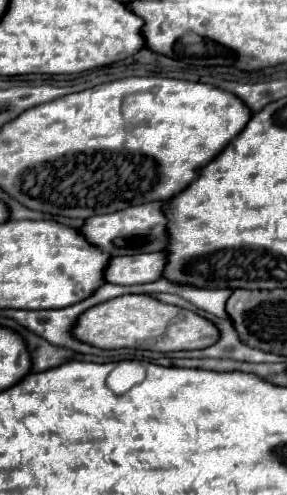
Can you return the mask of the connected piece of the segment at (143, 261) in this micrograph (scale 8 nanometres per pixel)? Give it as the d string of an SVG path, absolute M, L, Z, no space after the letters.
M165 252L155 254L135 254L125 258L111 258L105 280L113 284L145 284L163 278L167 264Z

